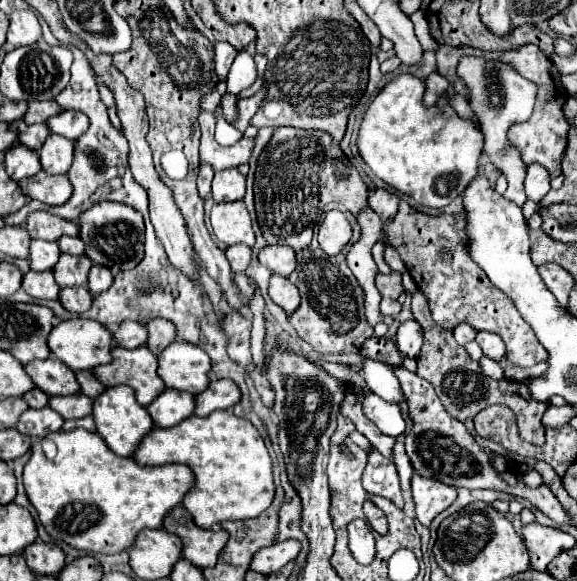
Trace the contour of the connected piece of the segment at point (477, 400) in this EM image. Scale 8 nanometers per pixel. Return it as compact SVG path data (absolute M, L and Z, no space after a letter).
M417 290L413 294L413 314L415 314L415 320L423 326L425 330L425 344L423 344L423 350L417 358L417 374L427 380L429 384L433 384L435 392L439 394L445 410L457 418L459 422L463 422L465 426L469 426L467 430L475 430L473 428L473 418L475 414L479 414L483 408L487 406L493 406L493 404L505 404L509 408L513 408L513 412L517 414L517 424L519 424L519 432L521 432L521 438L531 442L531 444L543 444L543 436L545 436L545 428L541 424L541 416L545 414L547 406L539 406L537 402L533 402L529 396L521 396L519 394L519 388L517 384L513 382L507 382L507 380L489 380L481 374L481 368L475 360L469 358L469 354L463 350L463 346L459 346L455 340L453 340L453 334L451 330L445 330L441 326L437 326L429 314L429 306L421 294L421 290Z

